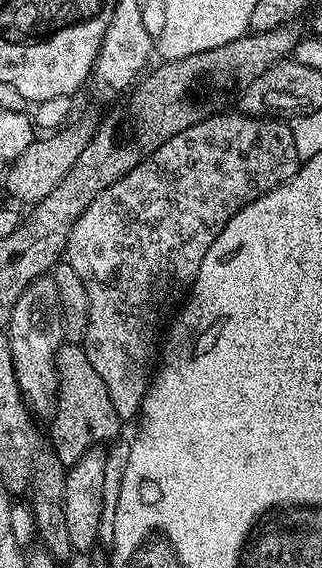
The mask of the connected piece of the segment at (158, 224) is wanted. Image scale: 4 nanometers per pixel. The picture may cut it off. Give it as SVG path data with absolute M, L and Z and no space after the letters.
M218 111L212 117L195 123L195 127L187 127L187 131L167 139L167 143L163 143L163 147L159 147L152 155L140 161L127 175L123 175L115 183L111 183L111 187L107 187L107 191L95 195L95 199L85 208L83 215L79 215L79 219L69 236L67 261L85 285L89 300L89 322L83 342L84 350L86 355L93 353L91 367L95 367L95 371L99 371L99 373L105 373L103 383L107 383L107 393L111 395L111 403L117 414L121 416L122 422L125 423L129 423L132 417L134 420L141 412L141 404L149 389L150 380L155 372L155 362L159 357L158 346L155 347L153 344L156 341L158 344L162 340L163 330L166 328L171 314L178 308L182 298L192 290L193 280L199 275L199 267L203 263L203 255L207 255L211 243L215 243L215 239L223 231L223 227L227 227L229 220L235 215L239 215L239 211L243 211L255 199L259 199L270 189L280 185L281 182L288 181L303 164L299 151L295 151L293 126L288 120L278 119L273 115L252 117L249 111L241 111L245 113L224 112Z

